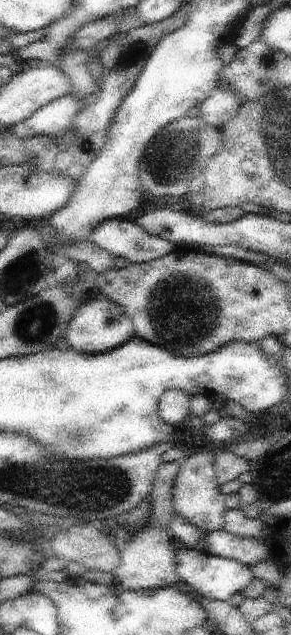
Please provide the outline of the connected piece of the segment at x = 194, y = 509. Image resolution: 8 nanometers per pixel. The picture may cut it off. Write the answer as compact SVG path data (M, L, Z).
M206 450L185 458L173 484L174 509L182 518L185 518L185 521L204 533L221 529L225 523L225 514L229 510L225 505L225 495L217 481L214 463L215 454Z

